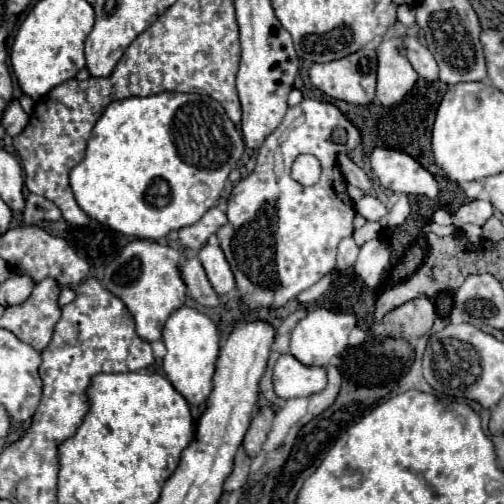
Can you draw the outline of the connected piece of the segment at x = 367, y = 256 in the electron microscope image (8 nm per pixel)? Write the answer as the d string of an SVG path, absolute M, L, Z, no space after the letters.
M369 240L361 246L359 258L355 262L355 272L369 288L376 288L390 265L389 246L381 240Z

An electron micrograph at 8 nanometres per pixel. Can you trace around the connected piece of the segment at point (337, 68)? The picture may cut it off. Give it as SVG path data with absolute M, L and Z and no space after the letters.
M363 48L357 54L351 54L349 58L341 58L327 64L313 64L309 68L309 80L315 88L319 88L323 94L345 100L351 104L371 104L375 100L375 76L377 76L377 54L371 48Z

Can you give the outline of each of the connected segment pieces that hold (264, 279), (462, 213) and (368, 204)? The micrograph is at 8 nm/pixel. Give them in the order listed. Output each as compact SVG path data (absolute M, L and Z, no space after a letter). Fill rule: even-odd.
M303 100L301 104L289 108L279 128L267 136L267 140L259 148L255 170L233 186L227 206L229 220L225 226L217 230L217 238L221 238L219 246L233 270L241 308L245 312L253 308L281 308L289 300L293 300L299 292L307 290L309 286L319 282L325 274L335 270L337 246L341 238L353 232L353 218L355 218L353 202L345 190L345 180L337 166L337 156L341 152L349 154L351 150L357 148L357 144L361 144L359 130L333 104ZM339 126L347 130L349 140L345 144L335 144L329 140L333 130ZM299 154L313 154L321 162L321 170L323 170L321 178L311 188L301 186L291 178L291 164Z
M477 198L473 202L467 202L463 204L455 214L453 214L453 224L455 226L463 226L467 222L473 222L473 224L483 224L487 218L491 218L493 214L493 206L487 198Z
M367 194L363 196L359 202L357 202L357 208L361 212L361 216L365 216L367 220L373 220L373 222L379 222L385 214L387 214L387 206L381 204L375 196Z

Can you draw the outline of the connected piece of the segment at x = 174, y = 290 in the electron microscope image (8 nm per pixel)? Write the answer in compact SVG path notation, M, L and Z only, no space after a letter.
M133 240L105 266L103 286L127 306L135 320L137 334L145 342L161 340L161 330L167 318L185 304L185 284L177 270L179 258L179 250L171 246L163 246L153 240Z

